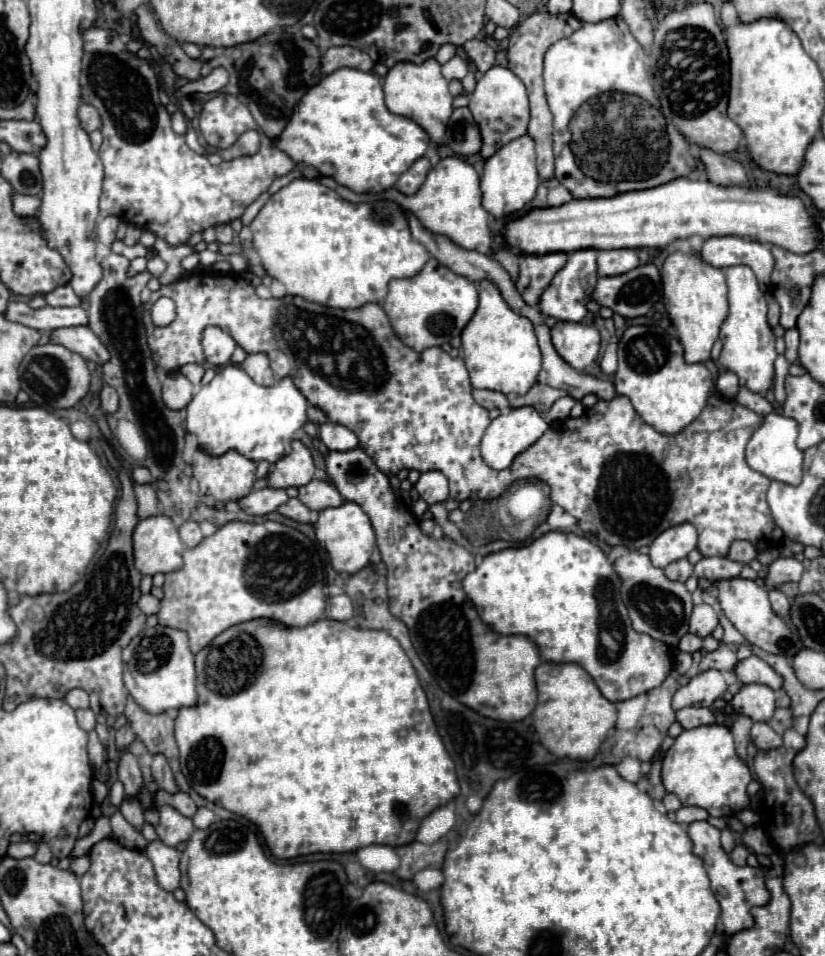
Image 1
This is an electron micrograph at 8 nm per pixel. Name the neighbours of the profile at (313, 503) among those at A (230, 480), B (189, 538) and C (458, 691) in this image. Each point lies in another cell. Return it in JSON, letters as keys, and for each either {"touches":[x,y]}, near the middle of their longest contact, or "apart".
{"A":"apart","B":"apart","C":{"touches":[335,487]}}

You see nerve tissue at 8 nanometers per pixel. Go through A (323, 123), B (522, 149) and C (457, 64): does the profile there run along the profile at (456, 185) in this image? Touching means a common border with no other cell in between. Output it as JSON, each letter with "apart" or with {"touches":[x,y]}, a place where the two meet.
{"A":{"touches":[352,190]},"B":{"touches":[481,197]},"C":"apart"}

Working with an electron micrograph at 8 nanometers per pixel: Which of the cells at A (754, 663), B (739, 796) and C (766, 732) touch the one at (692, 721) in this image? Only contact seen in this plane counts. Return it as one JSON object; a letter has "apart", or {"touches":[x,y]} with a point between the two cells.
{"A":"apart","B":{"touches":[700,724]},"C":"apart"}

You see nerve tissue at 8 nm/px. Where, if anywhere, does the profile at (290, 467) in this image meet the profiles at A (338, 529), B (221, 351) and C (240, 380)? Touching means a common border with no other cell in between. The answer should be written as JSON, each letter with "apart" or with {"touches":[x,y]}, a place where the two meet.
{"A":"apart","B":"apart","C":{"touches":[284,455]}}

